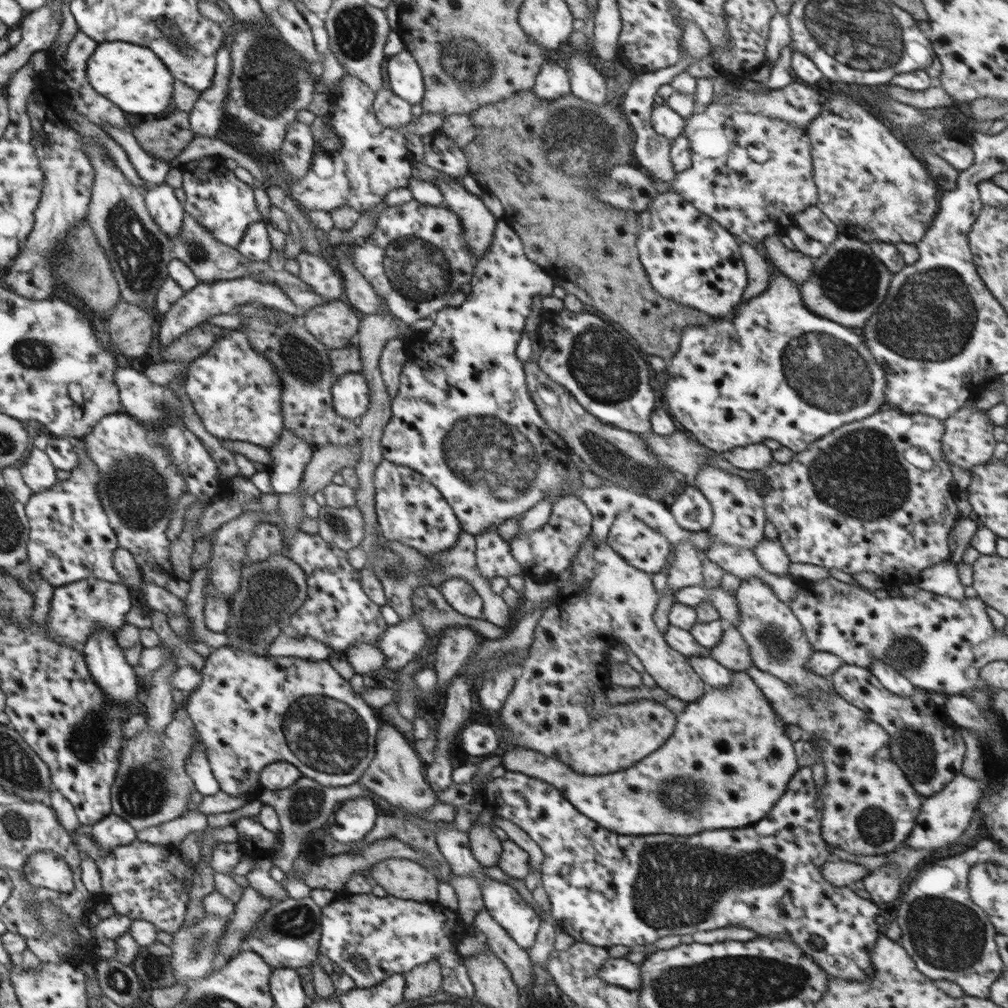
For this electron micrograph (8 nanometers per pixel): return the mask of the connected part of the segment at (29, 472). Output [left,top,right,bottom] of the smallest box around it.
[19,447,57,494]

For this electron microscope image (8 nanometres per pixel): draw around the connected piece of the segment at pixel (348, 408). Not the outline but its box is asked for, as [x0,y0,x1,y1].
[332,372,370,420]

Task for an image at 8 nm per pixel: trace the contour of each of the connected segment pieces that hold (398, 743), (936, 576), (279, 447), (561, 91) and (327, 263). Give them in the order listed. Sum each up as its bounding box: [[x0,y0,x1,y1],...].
[[358,721,439,814],[917,560,965,599],[266,428,314,495],[533,58,571,101],[295,250,344,301]]

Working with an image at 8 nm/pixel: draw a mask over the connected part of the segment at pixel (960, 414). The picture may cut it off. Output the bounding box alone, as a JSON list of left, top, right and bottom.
[942,406,994,473]

